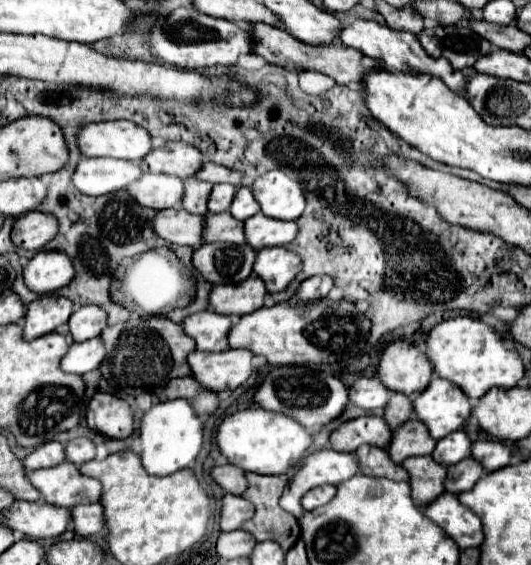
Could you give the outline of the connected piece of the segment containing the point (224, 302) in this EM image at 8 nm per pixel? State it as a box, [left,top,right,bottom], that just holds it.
[209,275,265,317]

